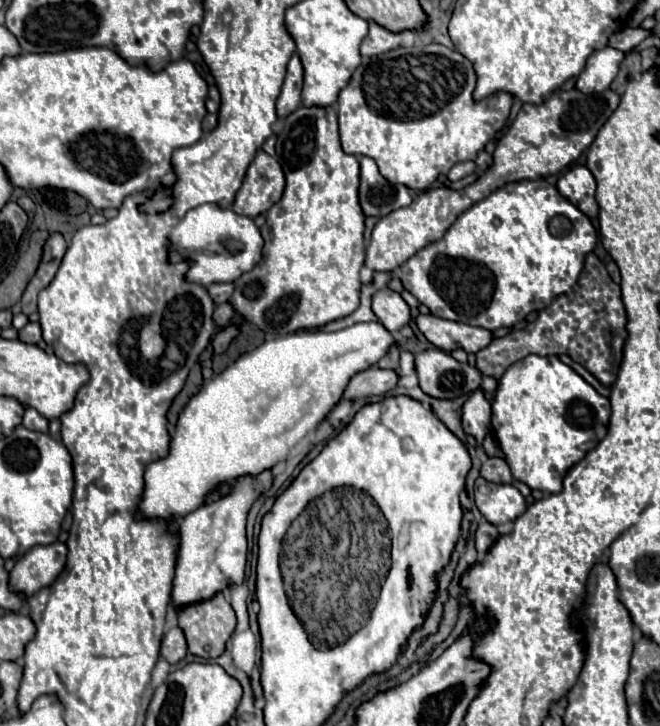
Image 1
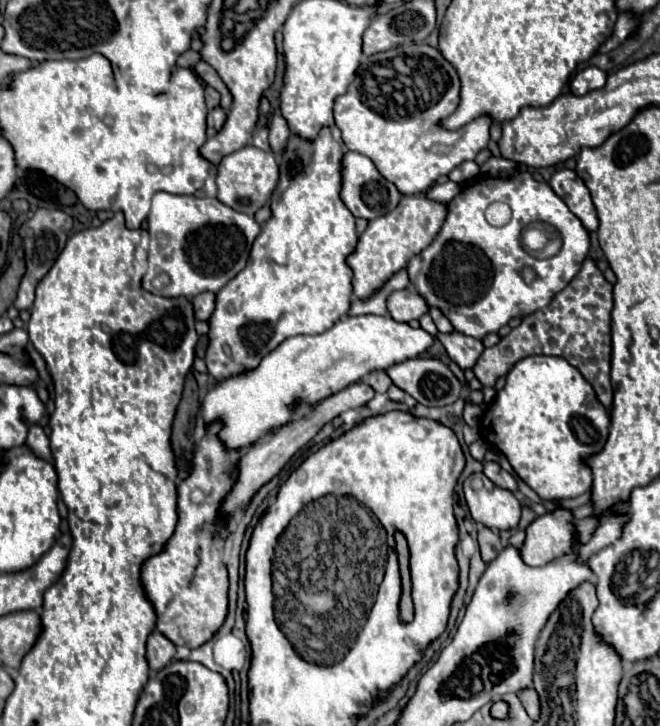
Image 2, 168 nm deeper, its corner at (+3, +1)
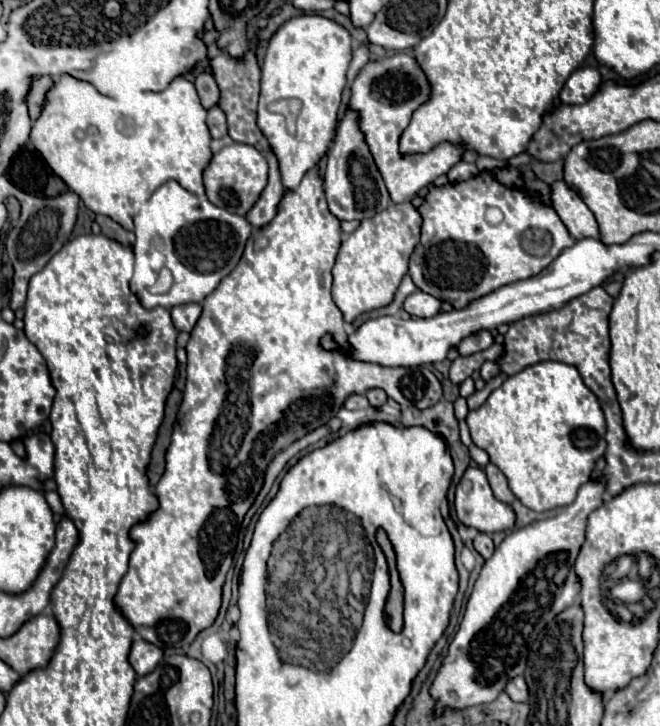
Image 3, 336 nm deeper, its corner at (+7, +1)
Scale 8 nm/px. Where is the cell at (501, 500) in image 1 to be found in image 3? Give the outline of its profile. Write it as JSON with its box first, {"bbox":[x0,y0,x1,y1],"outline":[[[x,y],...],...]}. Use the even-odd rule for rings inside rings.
{"bbox":[456,468,516,532],"outline":[[[468,468],[456,488],[456,514],[462,524],[480,532],[504,532],[514,528],[516,514],[510,504],[494,498],[482,468]]]}

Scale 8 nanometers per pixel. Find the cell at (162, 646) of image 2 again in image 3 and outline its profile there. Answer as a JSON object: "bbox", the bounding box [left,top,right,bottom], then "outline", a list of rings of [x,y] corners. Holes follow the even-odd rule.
{"bbox":[128,636,164,676],"outline":[[[136,636],[128,660],[132,662],[132,668],[136,670],[136,674],[144,676],[144,674],[150,674],[158,666],[162,656],[164,656],[162,648],[154,646],[152,642],[146,642],[142,636]]]}

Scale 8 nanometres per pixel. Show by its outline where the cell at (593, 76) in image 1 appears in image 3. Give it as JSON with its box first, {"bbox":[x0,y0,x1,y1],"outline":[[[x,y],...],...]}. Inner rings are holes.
{"bbox":[560,66,600,104],"outline":[[[590,66],[578,68],[566,80],[566,84],[560,92],[560,100],[568,102],[568,104],[586,102],[596,92],[598,84],[600,84],[600,72],[596,68],[590,68]]]}

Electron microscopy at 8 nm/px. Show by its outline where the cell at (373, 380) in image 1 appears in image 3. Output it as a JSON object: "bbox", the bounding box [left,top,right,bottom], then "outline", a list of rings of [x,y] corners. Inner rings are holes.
{"bbox":[344,394,368,410],"outline":[[[350,394],[350,396],[346,398],[346,402],[344,402],[344,408],[348,408],[348,410],[368,408],[368,400],[366,400],[366,396],[362,396],[362,394]]]}

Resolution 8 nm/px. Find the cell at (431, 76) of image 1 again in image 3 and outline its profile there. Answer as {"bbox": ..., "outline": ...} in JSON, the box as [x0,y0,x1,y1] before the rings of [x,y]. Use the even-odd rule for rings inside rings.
{"bbox":[350,52,464,202],"outline":[[[410,52],[370,60],[350,86],[350,110],[358,114],[358,128],[374,156],[374,162],[388,186],[392,202],[408,202],[422,188],[430,186],[438,176],[446,174],[464,156],[464,146],[442,142],[426,154],[400,154],[400,136],[406,130],[412,114],[430,100],[432,84],[416,58]]]}

